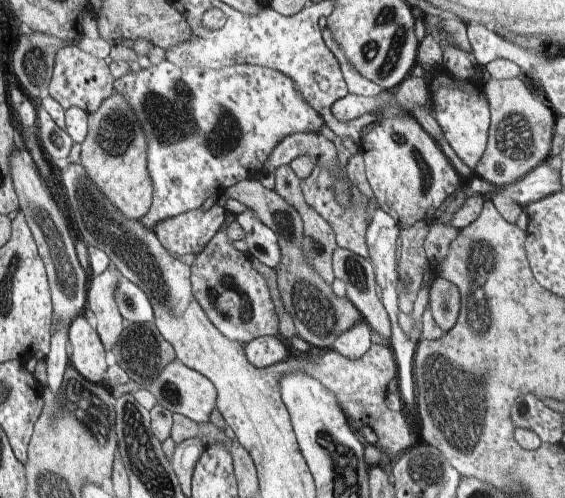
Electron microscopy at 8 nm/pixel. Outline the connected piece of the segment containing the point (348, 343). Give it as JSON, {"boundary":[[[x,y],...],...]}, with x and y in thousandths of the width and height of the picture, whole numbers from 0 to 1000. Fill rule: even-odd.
{"boundary":[[[641,641],[632,651],[627,651],[616,665],[611,665],[589,689],[588,701],[607,711],[609,717],[632,723],[641,717],[658,693],[655,687],[657,657]]]}

